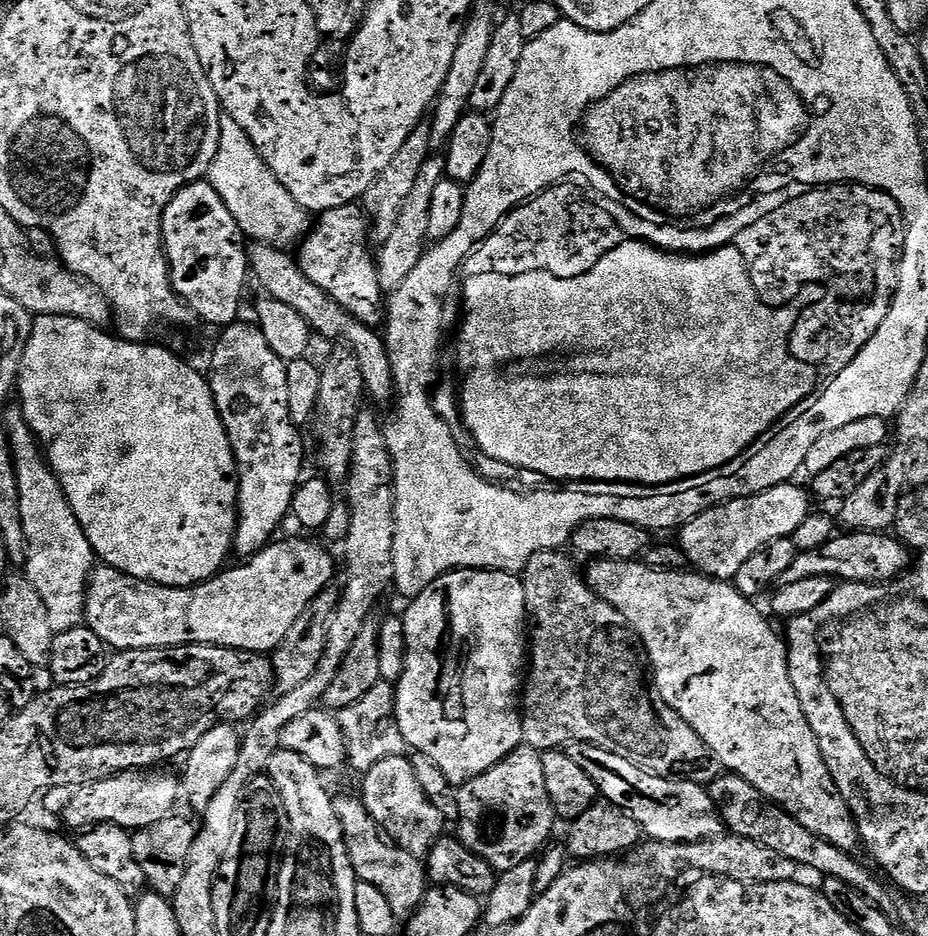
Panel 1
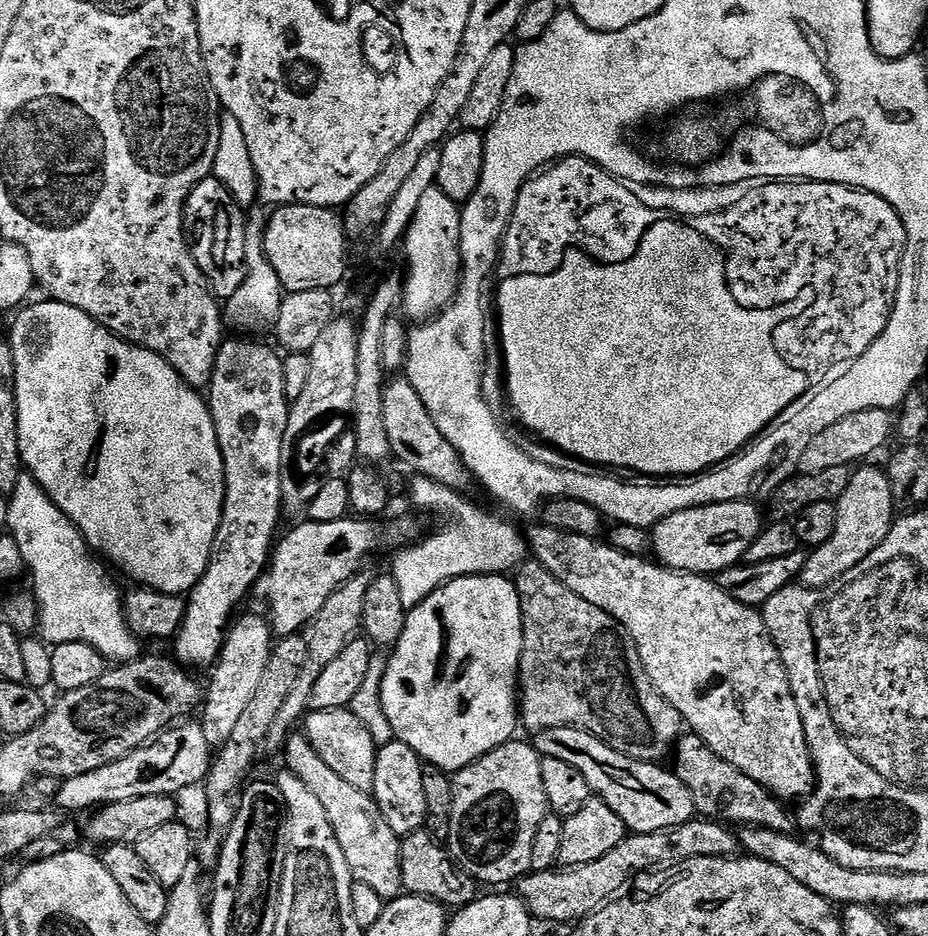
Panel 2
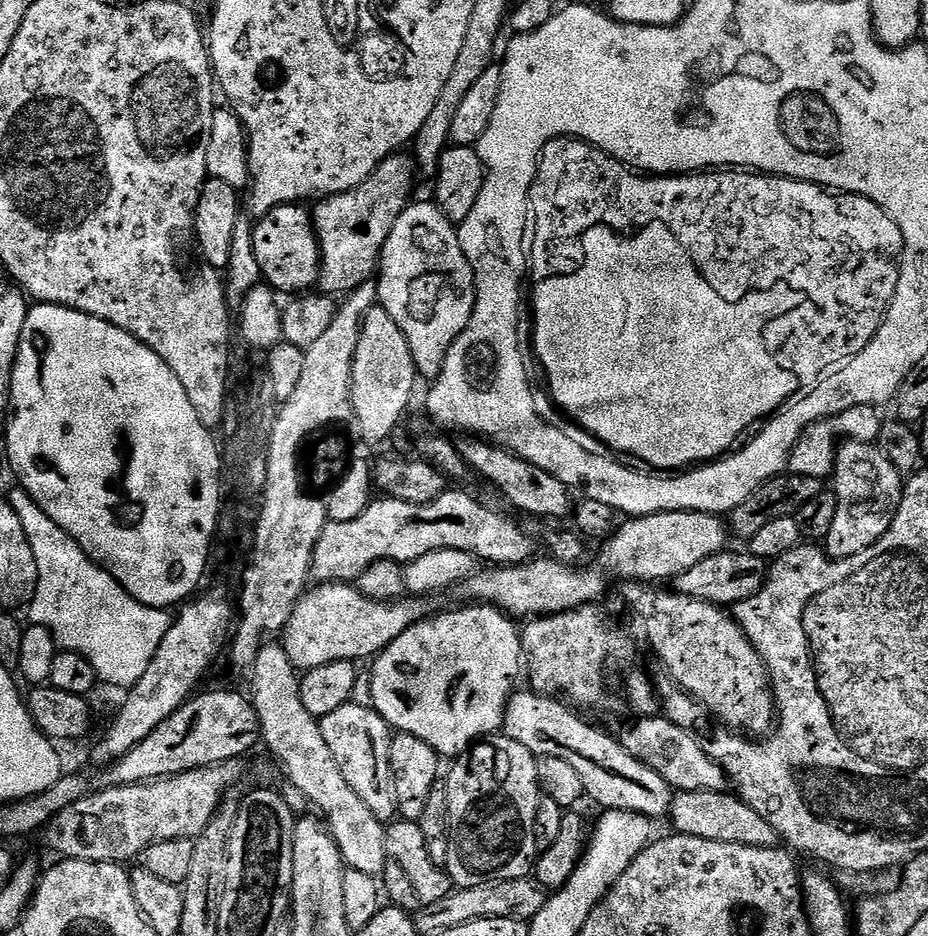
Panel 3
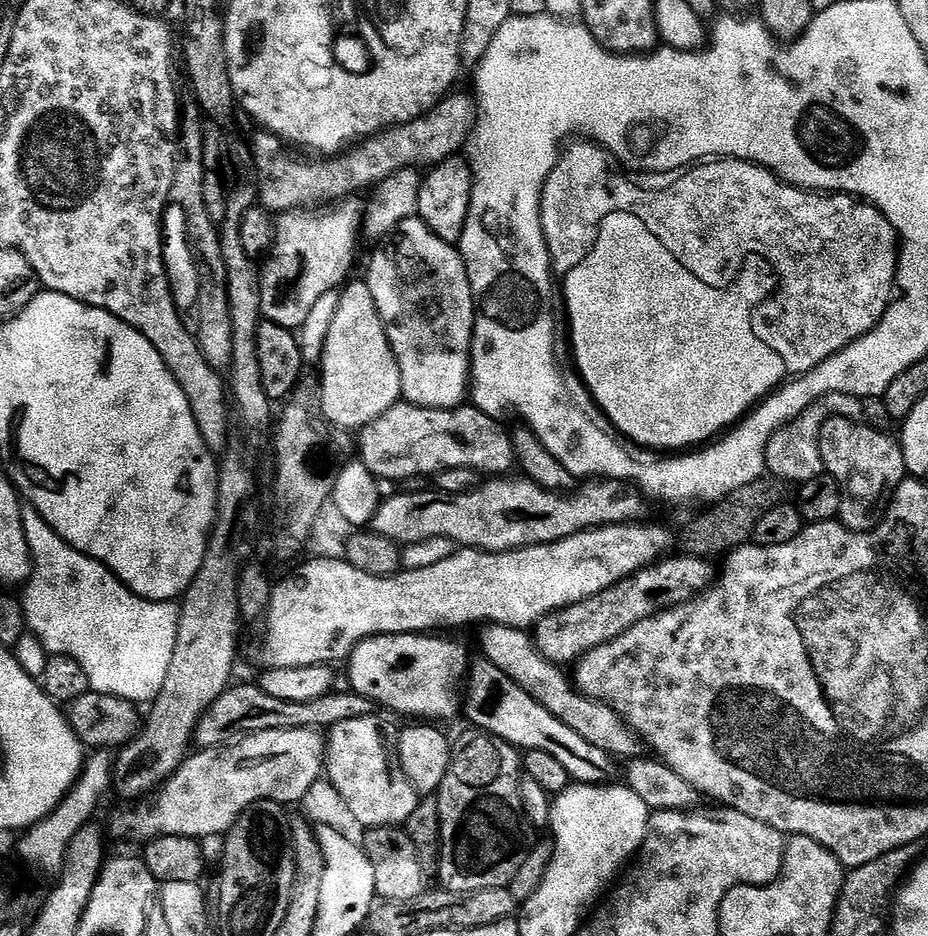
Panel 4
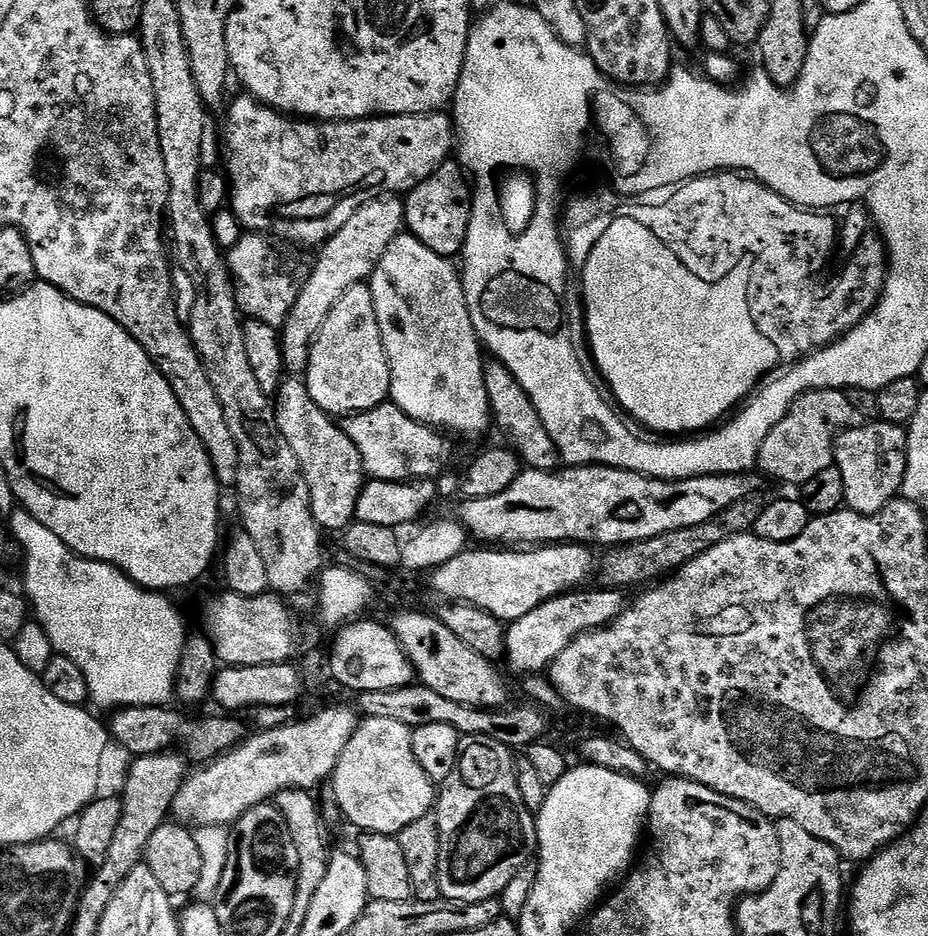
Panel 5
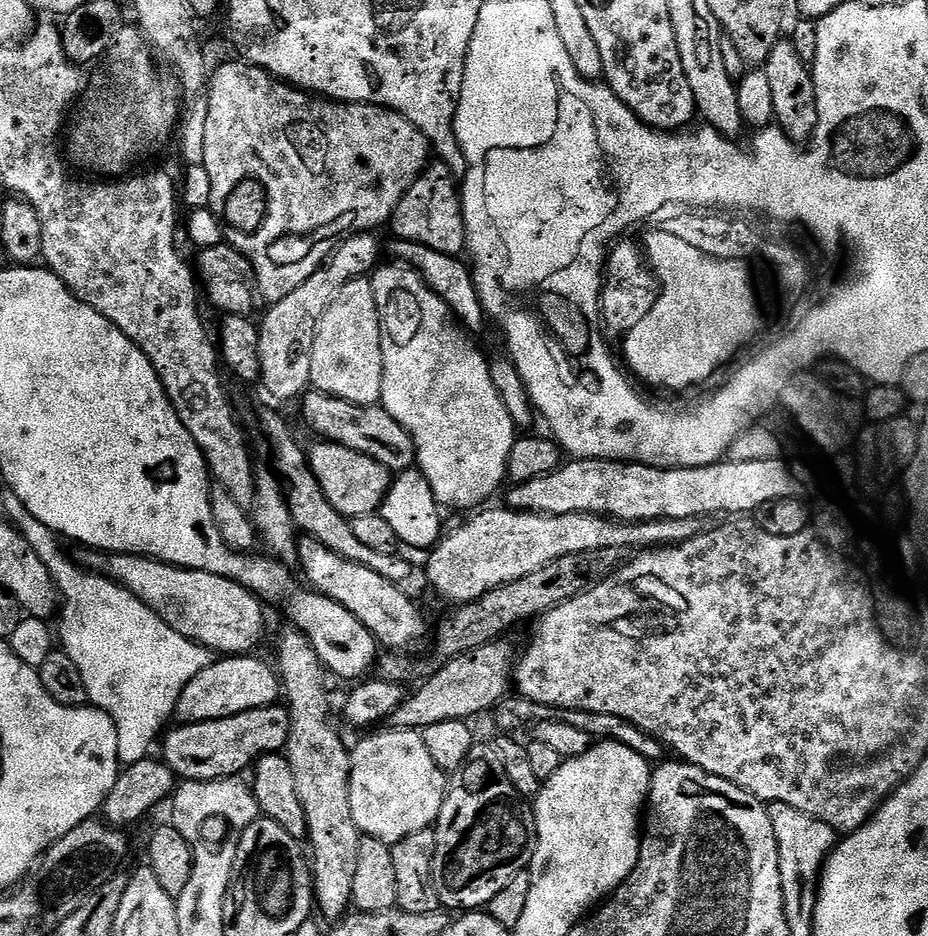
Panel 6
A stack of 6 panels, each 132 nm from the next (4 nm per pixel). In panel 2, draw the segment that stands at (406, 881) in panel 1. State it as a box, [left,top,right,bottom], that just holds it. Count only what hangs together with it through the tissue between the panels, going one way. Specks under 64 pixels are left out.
[282,734,404,902]

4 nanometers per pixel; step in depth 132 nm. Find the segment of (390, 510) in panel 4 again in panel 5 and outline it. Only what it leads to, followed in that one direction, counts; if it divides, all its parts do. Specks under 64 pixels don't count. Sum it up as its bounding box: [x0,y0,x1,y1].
[458,464,759,546]

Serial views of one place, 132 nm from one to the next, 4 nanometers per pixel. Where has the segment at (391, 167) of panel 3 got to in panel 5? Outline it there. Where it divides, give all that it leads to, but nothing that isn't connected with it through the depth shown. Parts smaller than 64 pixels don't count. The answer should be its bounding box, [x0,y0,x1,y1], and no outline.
[227,231,301,330]

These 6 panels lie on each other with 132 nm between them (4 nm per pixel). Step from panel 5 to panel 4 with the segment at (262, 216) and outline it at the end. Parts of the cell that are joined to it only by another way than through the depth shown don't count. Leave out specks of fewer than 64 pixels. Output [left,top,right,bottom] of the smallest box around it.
[255,91,478,213]

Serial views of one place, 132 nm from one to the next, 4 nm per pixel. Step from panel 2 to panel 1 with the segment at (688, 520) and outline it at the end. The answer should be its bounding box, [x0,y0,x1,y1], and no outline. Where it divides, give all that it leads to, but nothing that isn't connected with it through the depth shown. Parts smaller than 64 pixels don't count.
[678,482,810,581]

